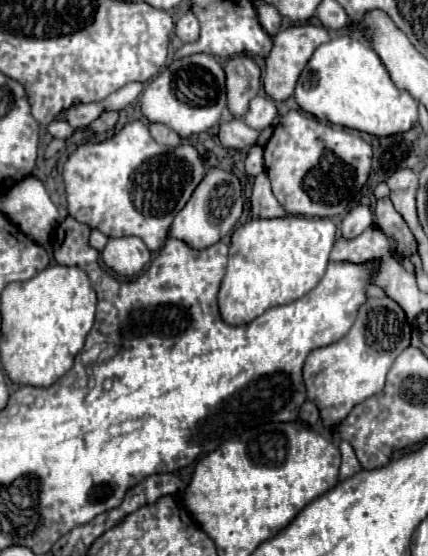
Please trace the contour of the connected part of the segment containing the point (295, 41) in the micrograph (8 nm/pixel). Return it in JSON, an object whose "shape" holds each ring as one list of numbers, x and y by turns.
{"shape":[[303,23,303,25,293,25,287,27,283,31,279,31,277,35,271,35,273,41,273,49,265,59,265,73,263,73,263,89,265,93,275,99,275,101,285,101,287,97,293,95,295,83,303,71,303,67,307,65,307,61,311,59,313,51,331,41,329,31,323,25,313,25,313,23]]}

